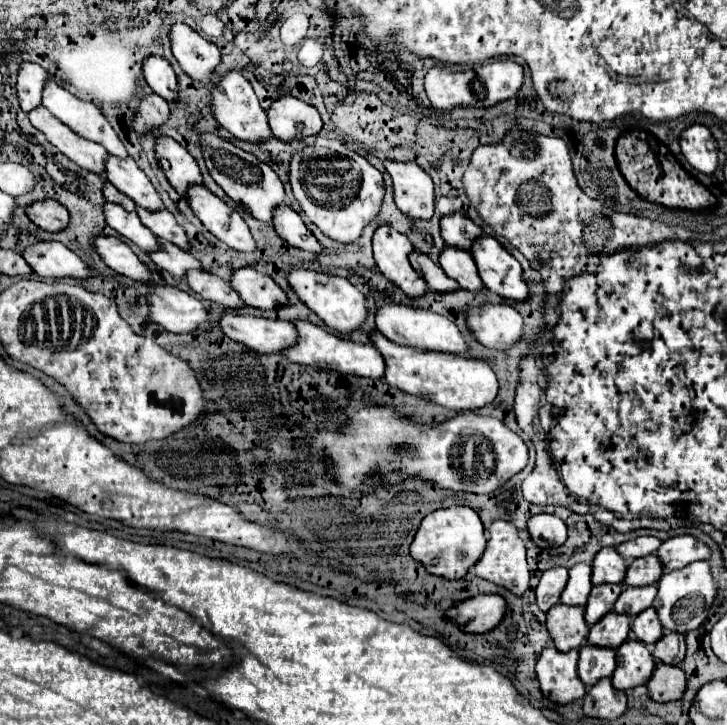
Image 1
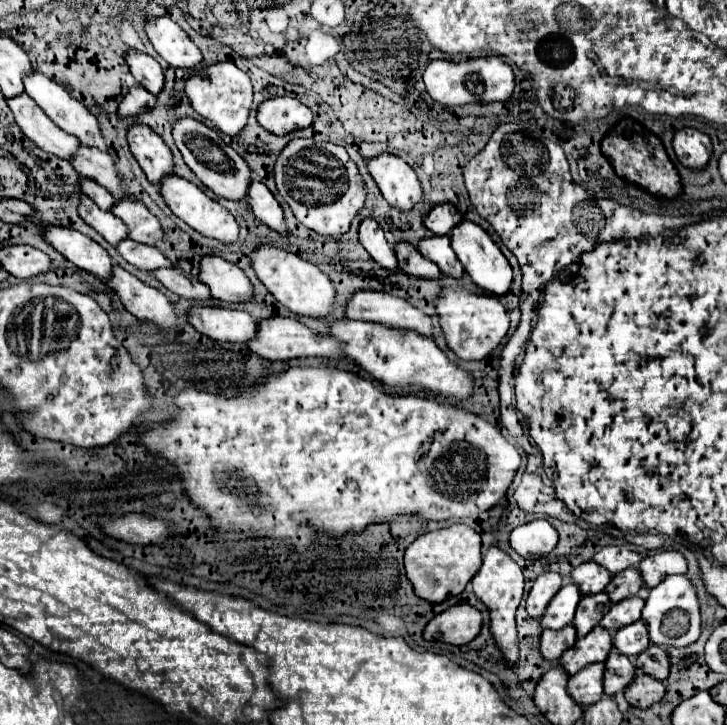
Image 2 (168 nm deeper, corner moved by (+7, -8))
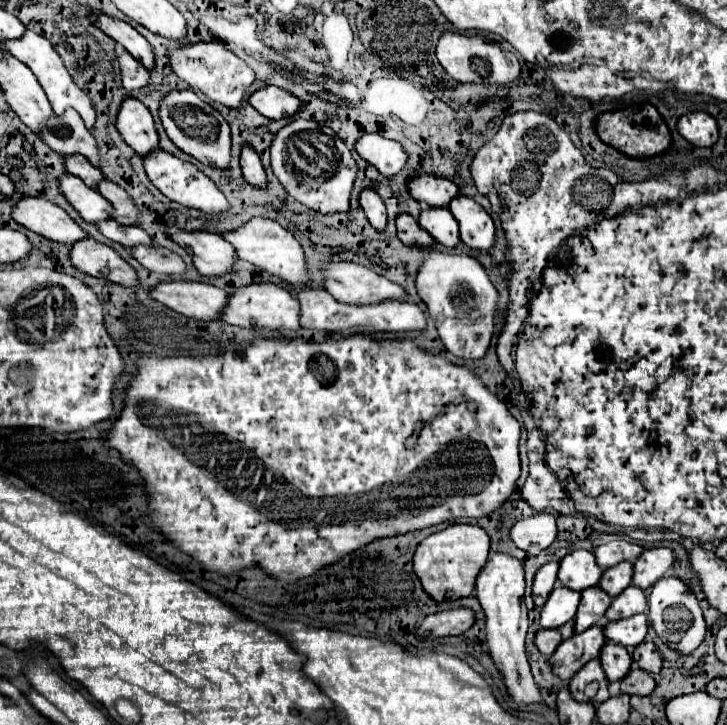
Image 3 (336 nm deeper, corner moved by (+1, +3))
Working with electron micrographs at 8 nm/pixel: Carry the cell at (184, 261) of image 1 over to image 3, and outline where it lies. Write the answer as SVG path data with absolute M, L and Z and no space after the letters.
M105 220L105 222L99 222L97 228L103 232L105 238L129 248L139 244L153 246L151 236L147 236L147 232L143 232L139 226L121 226L121 224L115 224L115 220Z

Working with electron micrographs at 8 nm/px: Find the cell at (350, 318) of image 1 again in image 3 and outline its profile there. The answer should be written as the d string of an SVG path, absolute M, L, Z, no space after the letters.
M253 218L247 224L243 224L241 228L237 228L235 232L227 232L223 234L223 238L233 244L233 248L237 250L237 256L241 260L247 260L255 266L259 266L261 270L267 270L269 274L281 278L285 284L293 286L293 288L307 288L309 284L309 268L307 268L307 258L303 252L303 246L297 242L297 238L287 232L283 226L279 226L275 220L269 218Z

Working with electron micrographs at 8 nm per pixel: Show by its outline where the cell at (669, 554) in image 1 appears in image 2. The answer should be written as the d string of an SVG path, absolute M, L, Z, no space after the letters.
M659 551L655 555L643 557L639 563L639 573L643 577L643 585L653 589L669 575L687 573L687 561L679 551Z

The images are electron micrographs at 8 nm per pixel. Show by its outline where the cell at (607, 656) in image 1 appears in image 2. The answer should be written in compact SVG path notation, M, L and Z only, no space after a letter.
M593 663L569 677L567 693L581 705L589 707L603 697L603 663Z

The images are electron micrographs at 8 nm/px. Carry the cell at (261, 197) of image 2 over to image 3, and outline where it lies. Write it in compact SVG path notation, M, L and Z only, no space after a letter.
M243 148L241 152L241 170L245 180L255 188L267 188L267 176L259 156L251 148Z

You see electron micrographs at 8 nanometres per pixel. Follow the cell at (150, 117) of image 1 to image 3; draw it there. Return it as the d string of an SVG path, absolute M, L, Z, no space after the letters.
M123 54L119 58L119 66L121 66L121 80L123 80L123 88L127 92L133 92L133 90L143 90L151 76L149 72L135 60L131 58L131 54Z

